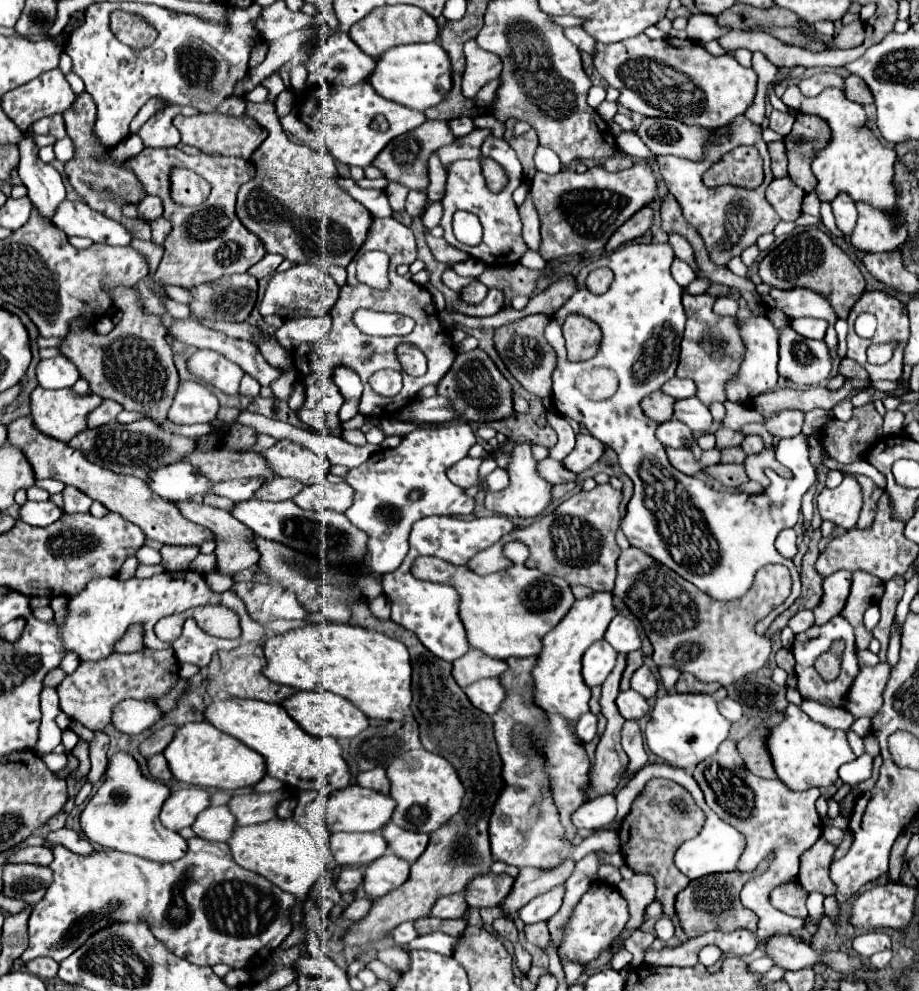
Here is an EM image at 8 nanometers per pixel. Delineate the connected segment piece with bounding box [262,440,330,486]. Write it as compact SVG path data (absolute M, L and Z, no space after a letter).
M278 440L274 448L264 450L270 468L278 472L278 476L296 478L302 484L316 484L320 480L326 480L326 474L330 472L328 464L318 464L318 456L304 450L302 446L290 442L290 440Z

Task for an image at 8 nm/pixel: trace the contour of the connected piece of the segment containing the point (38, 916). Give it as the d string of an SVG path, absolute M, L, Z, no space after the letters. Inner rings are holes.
M192 838L188 844L190 850L186 856L168 864L116 850L78 856L60 844L54 846L54 864L50 864L54 868L54 882L46 896L32 908L28 918L30 946L20 956L22 962L38 956L62 962L92 934L108 928L108 924L144 922L168 950L192 964L252 968L254 954L256 966L264 964L266 954L270 956L292 930L290 910L296 904L294 896L270 884L264 876L240 868L232 860L226 842ZM176 884L182 884L188 892L188 924L180 926L168 920Z

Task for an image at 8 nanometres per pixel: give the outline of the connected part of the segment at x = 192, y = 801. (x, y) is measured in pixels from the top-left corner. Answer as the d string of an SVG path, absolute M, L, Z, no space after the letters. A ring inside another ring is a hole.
M182 788L166 800L160 820L166 828L180 832L196 822L198 814L210 806L210 792L202 788Z

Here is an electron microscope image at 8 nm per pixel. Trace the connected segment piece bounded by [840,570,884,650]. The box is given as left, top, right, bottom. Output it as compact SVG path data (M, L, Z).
M861 570L852 574L850 594L840 616L852 624L858 650L866 650L872 640L872 632L864 628L862 616L868 606L878 604L883 593L884 583L879 578Z

